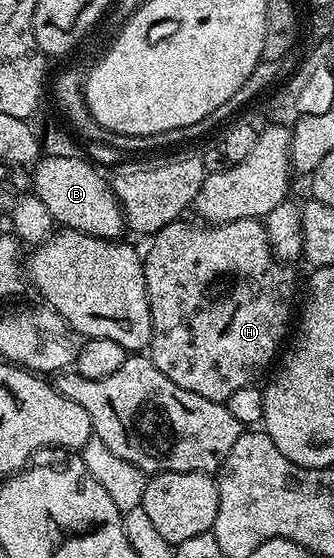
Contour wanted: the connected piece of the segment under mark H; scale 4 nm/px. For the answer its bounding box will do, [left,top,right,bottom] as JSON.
[142,218,296,403]

